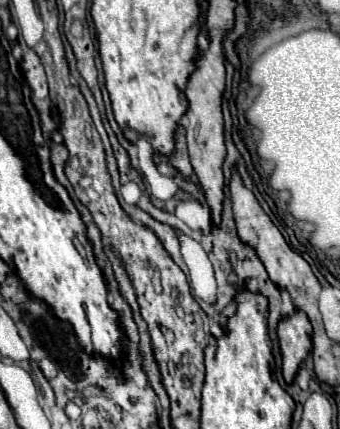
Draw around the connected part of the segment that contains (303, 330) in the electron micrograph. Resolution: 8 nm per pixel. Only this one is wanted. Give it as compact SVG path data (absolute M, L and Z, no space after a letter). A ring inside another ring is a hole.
M295 311L293 315L281 319L277 333L283 357L283 377L285 383L291 385L299 371L299 365L305 361L305 357L311 351L313 327L303 311Z

